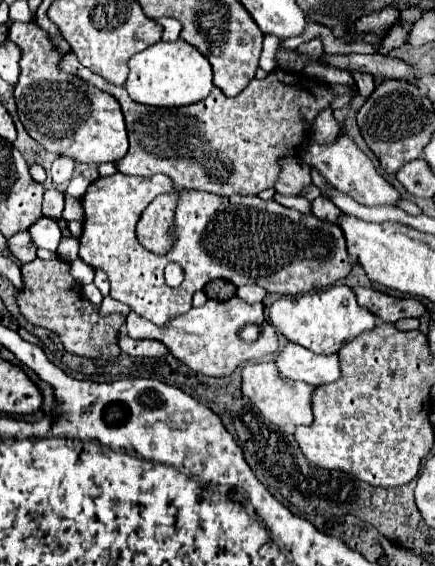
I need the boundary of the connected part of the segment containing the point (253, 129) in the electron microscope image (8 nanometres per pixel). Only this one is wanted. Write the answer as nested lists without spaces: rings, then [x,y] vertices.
[[[74,52],[62,56],[60,70],[86,80],[120,102],[130,138],[128,154],[116,162],[122,174],[150,176],[162,172],[168,174],[178,188],[194,188],[218,196],[248,196],[272,188],[280,176],[280,160],[300,154],[300,146],[318,112],[330,108],[330,102],[338,94],[356,94],[348,84],[328,86],[316,80],[308,80],[308,88],[304,88],[302,76],[276,68],[264,80],[252,80],[248,88],[234,98],[224,96],[220,88],[212,88],[208,98],[184,108],[152,108],[136,104],[124,86],[108,84],[108,80],[84,68]]]

